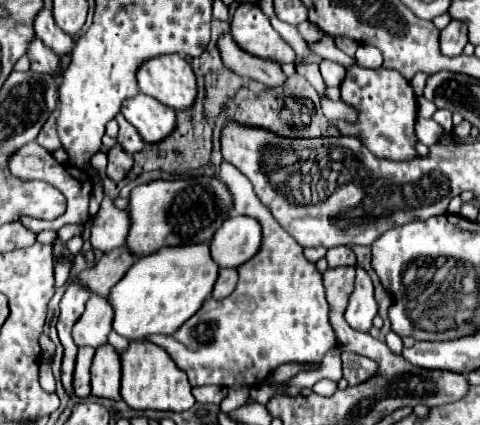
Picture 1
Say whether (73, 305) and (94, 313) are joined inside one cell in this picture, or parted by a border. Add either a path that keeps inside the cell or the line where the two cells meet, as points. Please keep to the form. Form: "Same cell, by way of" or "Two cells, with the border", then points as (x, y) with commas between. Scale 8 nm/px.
Two cells, with the border (78, 347), (73, 340), (72, 329), (83, 315), (90, 294)

